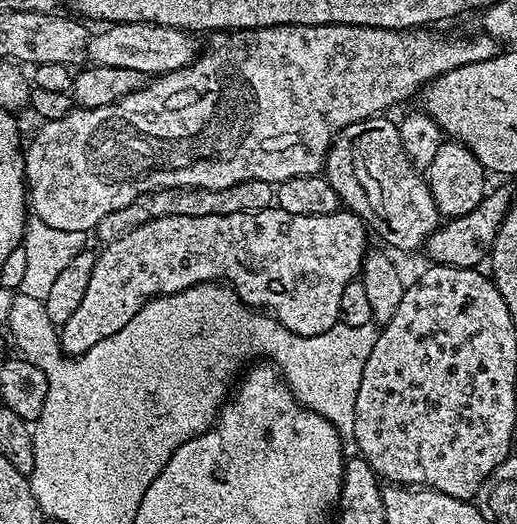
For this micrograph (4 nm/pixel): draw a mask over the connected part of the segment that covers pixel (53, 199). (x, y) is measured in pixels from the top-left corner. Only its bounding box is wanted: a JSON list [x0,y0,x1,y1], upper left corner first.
[25,24,499,232]

